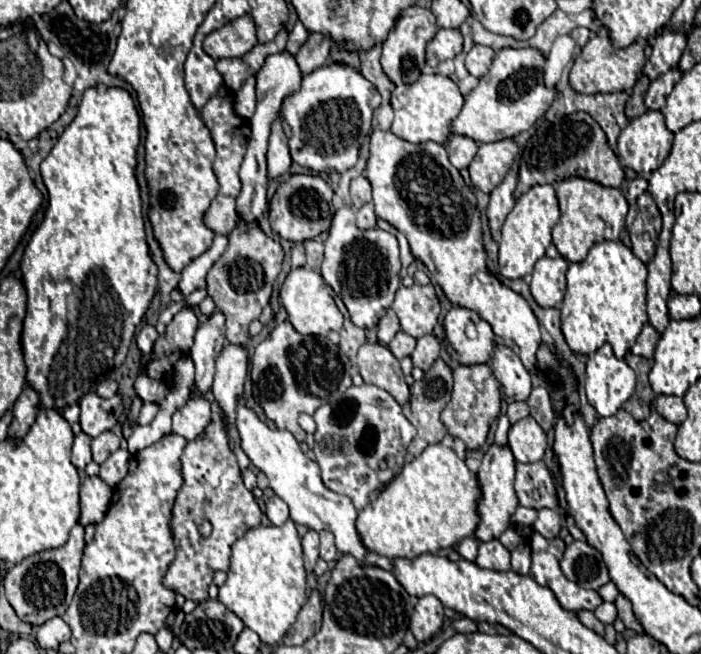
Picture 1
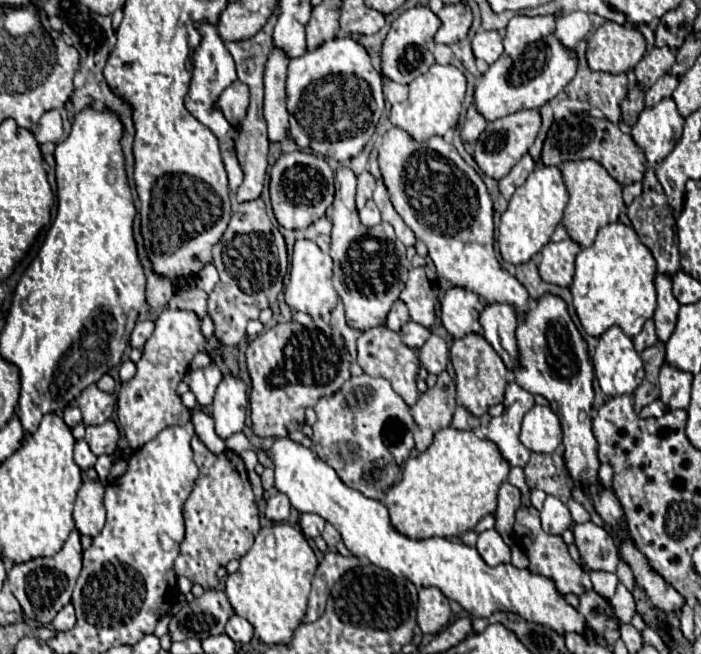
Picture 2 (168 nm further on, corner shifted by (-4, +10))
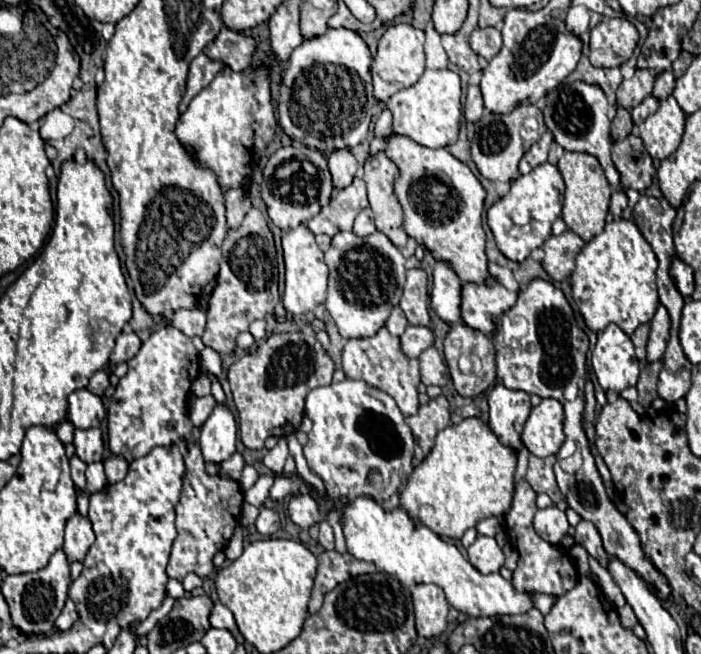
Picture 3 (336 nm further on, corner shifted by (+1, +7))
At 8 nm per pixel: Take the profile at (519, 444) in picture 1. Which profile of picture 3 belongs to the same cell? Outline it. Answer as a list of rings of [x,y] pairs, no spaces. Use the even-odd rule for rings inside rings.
[[[542,399],[538,407],[532,407],[524,431],[520,435],[524,447],[536,457],[556,455],[564,441],[562,421],[562,405],[554,399]]]

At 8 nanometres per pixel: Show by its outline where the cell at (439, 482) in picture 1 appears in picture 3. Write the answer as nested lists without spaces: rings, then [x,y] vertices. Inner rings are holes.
[[[464,419],[462,423],[450,425],[436,435],[432,451],[418,467],[414,467],[404,491],[400,493],[400,509],[406,511],[408,517],[412,517],[418,525],[432,529],[436,535],[460,539],[464,531],[474,527],[480,519],[506,513],[514,493],[514,469],[516,453],[512,449],[506,449],[482,419]]]

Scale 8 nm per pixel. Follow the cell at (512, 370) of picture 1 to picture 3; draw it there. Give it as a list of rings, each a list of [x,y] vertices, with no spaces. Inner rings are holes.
[[[498,281],[488,285],[466,283],[462,289],[462,319],[468,327],[492,337],[496,333],[496,319],[516,301],[516,293],[504,289]]]

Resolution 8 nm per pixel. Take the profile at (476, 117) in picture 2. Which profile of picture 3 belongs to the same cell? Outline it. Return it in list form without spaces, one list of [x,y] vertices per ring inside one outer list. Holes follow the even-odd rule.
[[[470,85],[468,87],[468,95],[466,95],[466,103],[464,103],[464,117],[468,123],[478,123],[482,117],[484,105],[482,105],[482,95],[480,95],[480,87],[478,85]]]

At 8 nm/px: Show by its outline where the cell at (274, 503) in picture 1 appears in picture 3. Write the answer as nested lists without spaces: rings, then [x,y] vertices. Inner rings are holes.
[[[262,507],[260,509],[260,515],[256,519],[256,529],[262,533],[262,535],[272,535],[280,529],[280,515],[276,509],[272,507]]]

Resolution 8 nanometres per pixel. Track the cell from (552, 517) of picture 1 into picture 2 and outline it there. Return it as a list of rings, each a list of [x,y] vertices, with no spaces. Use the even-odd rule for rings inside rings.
[[[547,496],[545,500],[545,506],[541,510],[541,526],[547,534],[563,534],[563,530],[567,530],[571,526],[571,514],[569,514],[569,508],[553,498],[553,496]]]

